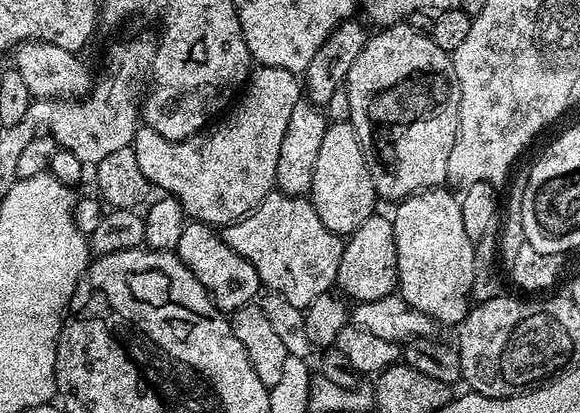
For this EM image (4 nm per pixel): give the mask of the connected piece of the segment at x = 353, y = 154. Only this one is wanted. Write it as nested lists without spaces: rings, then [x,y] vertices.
[[[332,122],[326,125],[323,145],[319,148],[319,157],[315,160],[315,176],[311,201],[319,220],[331,228],[331,232],[348,236],[363,224],[374,212],[373,206],[379,202],[377,186],[373,182],[373,170],[370,159],[361,147],[357,128],[352,122]]]

